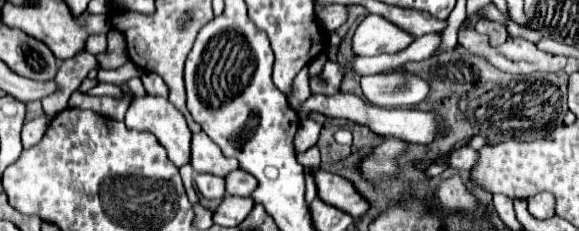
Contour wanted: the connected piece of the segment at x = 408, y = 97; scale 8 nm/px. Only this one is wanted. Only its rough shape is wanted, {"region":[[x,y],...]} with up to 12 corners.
{"region":[[411,74],[361,78],[375,106],[419,104],[429,86]]}

